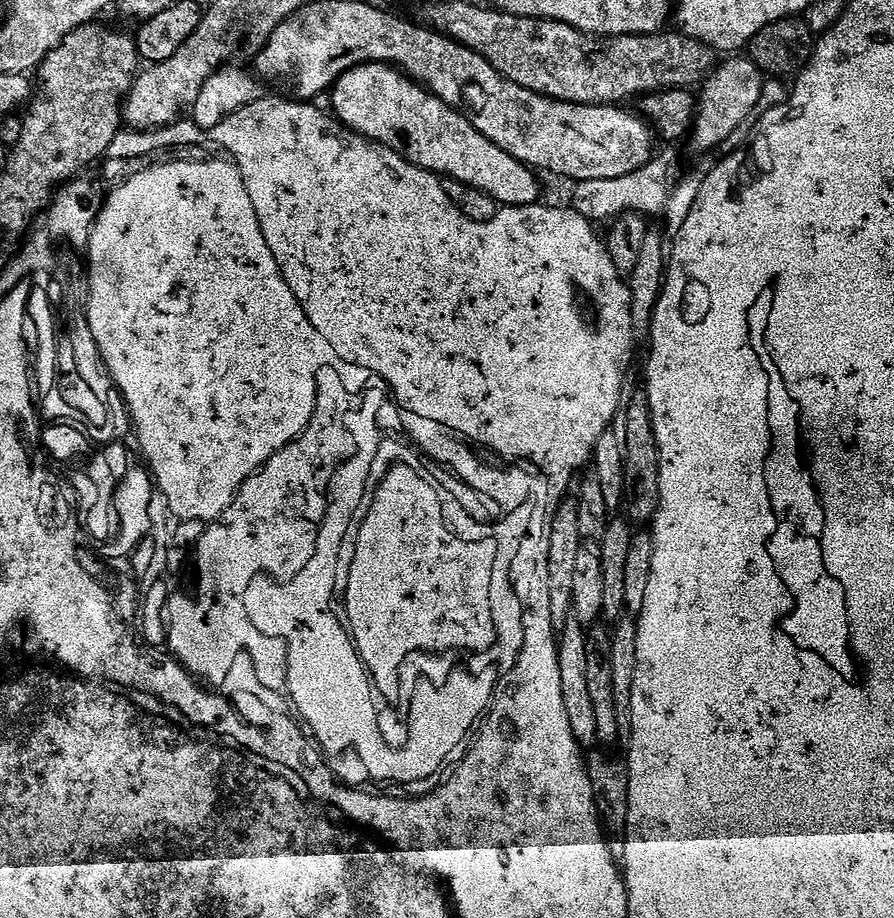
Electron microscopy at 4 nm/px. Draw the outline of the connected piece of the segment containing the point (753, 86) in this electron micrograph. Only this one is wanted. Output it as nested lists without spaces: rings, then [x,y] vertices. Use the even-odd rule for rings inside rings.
[[[740,58],[725,59],[728,61],[725,64],[723,61],[699,89],[696,121],[692,124],[690,140],[704,152],[726,143],[751,118],[752,111],[764,96],[766,77],[759,66],[750,58],[736,59]]]

